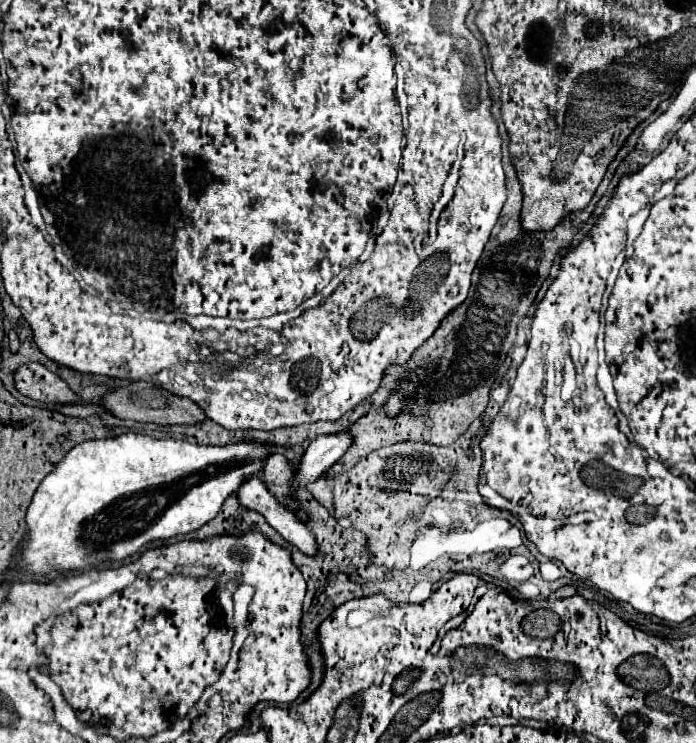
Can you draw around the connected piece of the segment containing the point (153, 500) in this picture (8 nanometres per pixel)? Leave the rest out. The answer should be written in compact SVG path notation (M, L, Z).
M140 433L78 443L62 457L56 469L48 473L32 497L26 515L28 535L22 549L18 549L22 553L18 567L30 573L90 569L106 559L122 561L148 543L192 533L212 521L224 499L246 479L264 469L268 455L272 455L272 449L258 441L204 447L180 439L154 439Z

